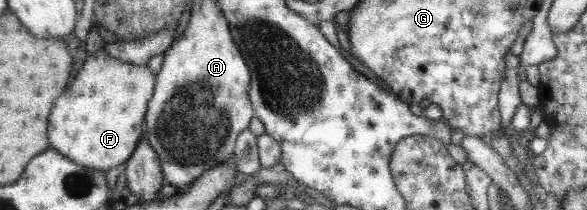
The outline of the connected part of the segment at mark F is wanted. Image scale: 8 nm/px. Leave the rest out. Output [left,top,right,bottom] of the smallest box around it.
[49,50,156,172]

